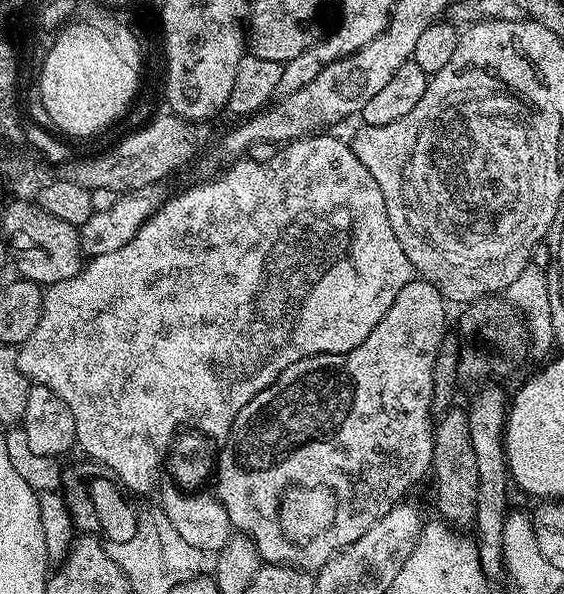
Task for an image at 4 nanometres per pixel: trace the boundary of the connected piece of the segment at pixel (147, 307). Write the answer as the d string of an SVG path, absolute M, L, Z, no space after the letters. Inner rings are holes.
M312 134L292 140L277 151L269 162L255 162L252 158L242 158L236 163L228 165L224 170L218 171L221 173L214 180L205 180L202 184L193 184L190 188L183 189L178 196L171 197L169 201L166 199L125 246L115 250L114 253L92 257L82 267L79 274L75 274L63 282L55 282L44 289L42 316L39 318L38 325L35 326L34 333L17 348L19 370L23 370L23 374L33 384L42 384L47 386L47 390L55 390L55 394L59 394L59 398L63 398L63 402L67 402L67 406L71 406L71 414L75 414L76 447L82 448L86 452L84 455L90 461L96 461L98 465L105 468L109 467L111 470L109 472L130 493L132 493L131 491L149 492L153 487L154 491L158 487L163 476L167 438L171 438L173 424L177 424L177 420L187 422L191 428L196 424L201 424L201 428L205 428L206 434L211 434L214 438L228 436L239 410L243 410L243 406L247 406L247 402L251 402L251 398L255 398L255 394L267 390L267 386L271 386L271 382L275 382L275 378L279 378L279 374L283 374L283 370L287 370L287 366L308 356L318 356L321 352L343 354L347 350L355 350L355 346L359 346L359 342L363 342L363 338L367 338L367 334L371 334L371 330L375 330L375 326L379 326L379 318L383 318L383 314L387 314L387 310L391 310L391 302L395 302L399 290L403 290L403 286L407 286L407 282L414 279L413 263L407 258L399 238L395 238L395 230L391 230L391 218L387 218L387 206L383 202L383 190L379 190L379 182L375 182L375 178L371 178L367 166L363 166L363 162L359 162L359 158L355 158L352 147L346 141L344 144L337 136L323 135L327 134Z

